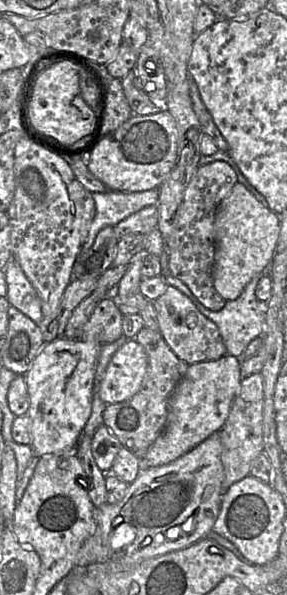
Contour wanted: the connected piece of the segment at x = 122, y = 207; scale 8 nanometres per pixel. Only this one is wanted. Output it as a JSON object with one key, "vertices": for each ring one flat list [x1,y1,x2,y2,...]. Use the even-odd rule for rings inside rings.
{"vertices":[[153,188,142,192,94,192,92,195,96,214,90,225,88,235,81,246,80,254,86,253,92,247,97,234,102,228,116,226,119,222,144,207,157,204,160,189]]}

